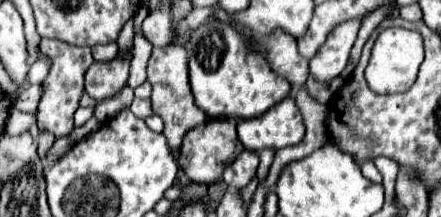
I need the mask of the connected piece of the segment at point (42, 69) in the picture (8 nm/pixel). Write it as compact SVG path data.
M39 49L37 51L37 55L37 60L31 66L27 75L27 81L25 81L25 85L22 85L20 87L20 91L28 89L31 85L41 84L49 73L49 70L51 68L51 61L49 59L40 59L41 52Z

